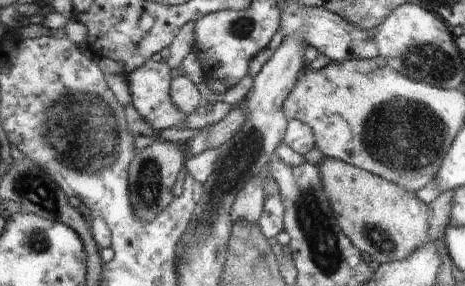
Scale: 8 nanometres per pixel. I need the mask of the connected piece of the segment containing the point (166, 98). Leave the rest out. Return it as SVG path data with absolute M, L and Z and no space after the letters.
M150 59L136 71L126 74L128 88L132 97L133 107L142 118L153 126L156 132L168 128L180 128L183 120L189 115L184 114L171 97L171 68L161 60Z

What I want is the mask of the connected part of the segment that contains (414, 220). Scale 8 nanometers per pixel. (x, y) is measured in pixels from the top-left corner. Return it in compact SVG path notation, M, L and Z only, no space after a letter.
M320 157L317 160L321 181L331 209L336 215L341 231L352 241L362 254L368 254L370 260L378 264L405 259L418 245L430 241L429 208L413 191L407 191L397 184L380 178L360 167L332 157Z

